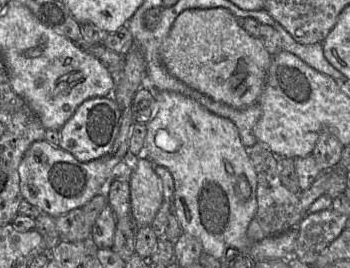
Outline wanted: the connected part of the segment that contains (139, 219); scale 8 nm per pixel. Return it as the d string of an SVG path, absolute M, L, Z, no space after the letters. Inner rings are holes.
M139 159L129 181L131 215L137 228L151 225L164 197L161 179L148 159Z

